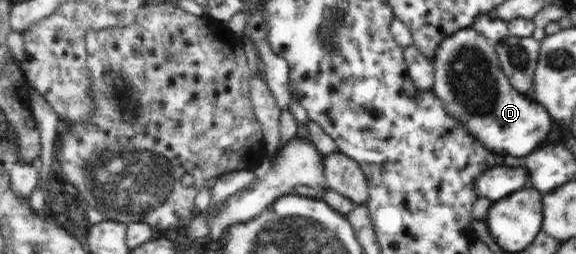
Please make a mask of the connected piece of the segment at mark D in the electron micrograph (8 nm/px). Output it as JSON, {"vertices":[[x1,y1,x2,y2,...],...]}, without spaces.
{"vertices":[[468,26,446,37,435,51,432,61,435,66,434,83,430,90,444,102,446,113,462,122,466,130,476,136,486,148,519,158,530,155,542,141,548,139,554,121,542,104,522,95,511,86,506,74,500,68,497,42,492,42]]}

